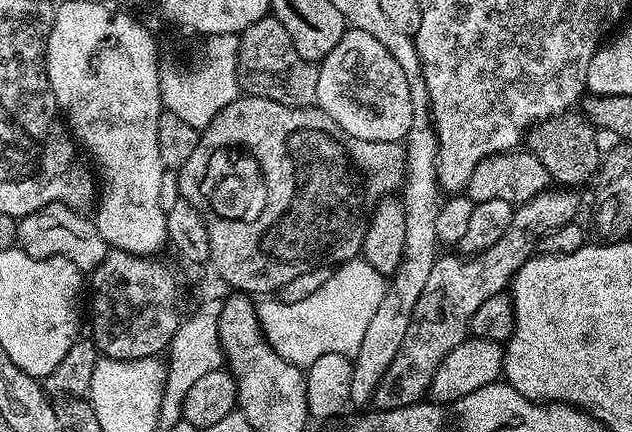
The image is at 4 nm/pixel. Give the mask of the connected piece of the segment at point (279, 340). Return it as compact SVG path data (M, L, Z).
M356 257L338 264L328 274L325 285L305 297L305 301L296 303L280 303L263 301L258 304L259 324L267 344L285 361L304 369L313 365L317 357L325 357L325 353L341 353L353 357L357 349L361 349L361 341L365 341L365 329L369 329L369 321L373 313L377 313L377 305L381 305L381 297L385 297L388 280L373 265L369 265Z

